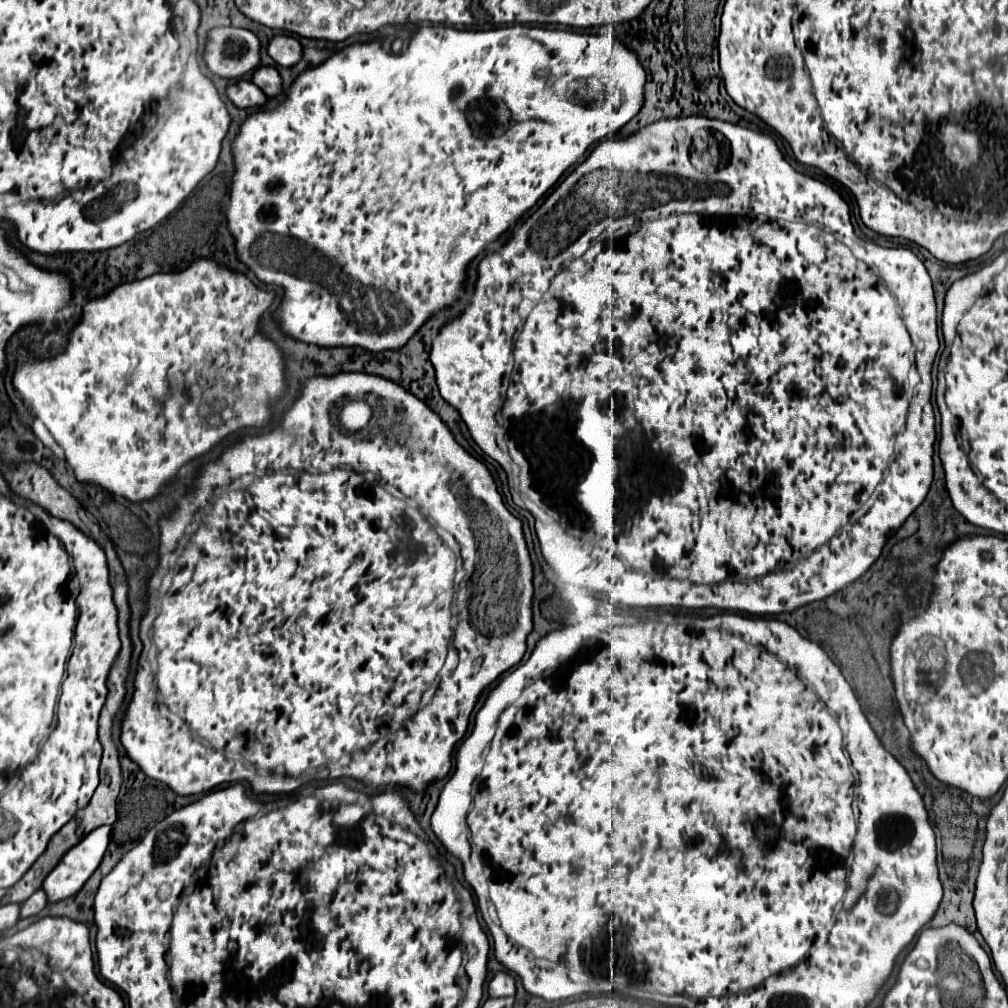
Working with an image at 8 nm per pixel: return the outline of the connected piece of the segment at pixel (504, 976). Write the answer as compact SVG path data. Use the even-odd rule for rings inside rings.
M499 971L489 983L489 997L515 995L515 979L507 971Z

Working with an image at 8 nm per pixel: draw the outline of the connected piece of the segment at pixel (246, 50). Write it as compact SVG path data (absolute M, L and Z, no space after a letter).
M217 27L209 33L205 61L211 73L239 79L253 73L261 63L261 43L255 33L237 27Z

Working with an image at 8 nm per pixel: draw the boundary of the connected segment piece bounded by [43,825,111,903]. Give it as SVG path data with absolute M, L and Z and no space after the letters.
M99 827L91 831L79 845L69 849L59 865L43 881L43 889L51 903L75 895L85 881L99 867L107 845L111 841L111 827Z

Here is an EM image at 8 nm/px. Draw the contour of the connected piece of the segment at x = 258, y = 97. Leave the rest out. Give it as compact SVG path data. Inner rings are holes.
M239 81L235 85L229 85L227 89L227 97L241 109L249 109L249 107L263 107L267 103L265 93L261 93L261 89L257 85L253 85L251 81Z

